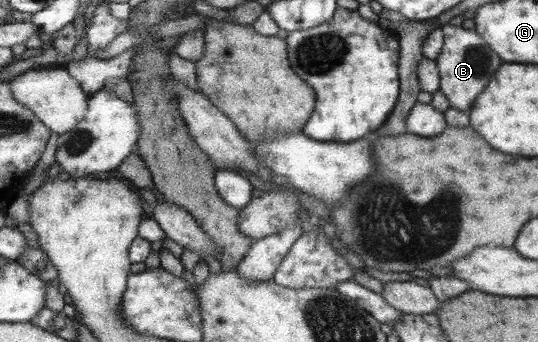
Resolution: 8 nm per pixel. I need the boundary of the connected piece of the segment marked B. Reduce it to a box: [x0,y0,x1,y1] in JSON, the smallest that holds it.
[438,26,504,112]

